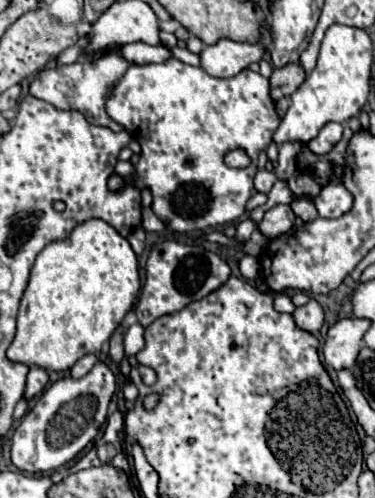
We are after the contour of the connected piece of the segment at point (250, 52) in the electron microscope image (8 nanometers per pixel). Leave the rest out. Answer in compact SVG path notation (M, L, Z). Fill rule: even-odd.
M262 29L262 41L256 45L236 43L232 39L220 39L214 45L208 45L200 53L202 69L218 79L230 79L246 69L250 63L260 61L266 47L272 43L270 31Z

